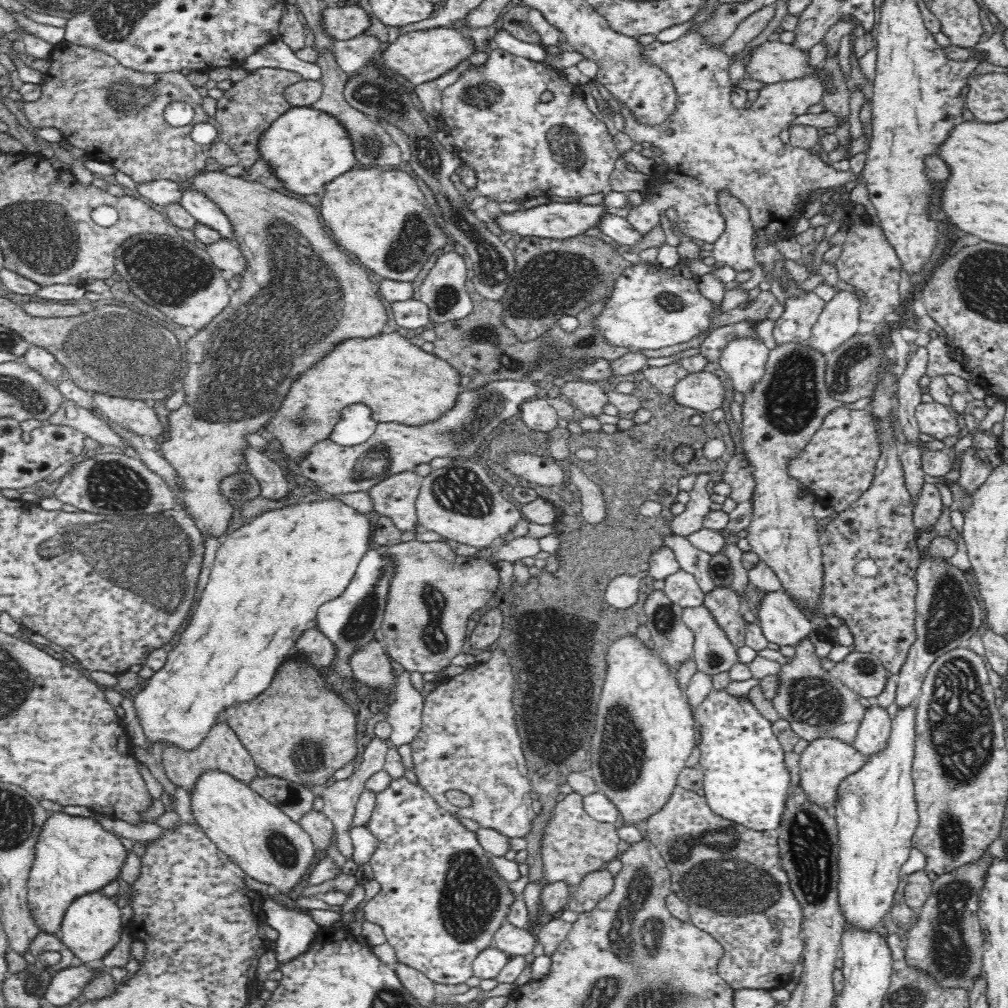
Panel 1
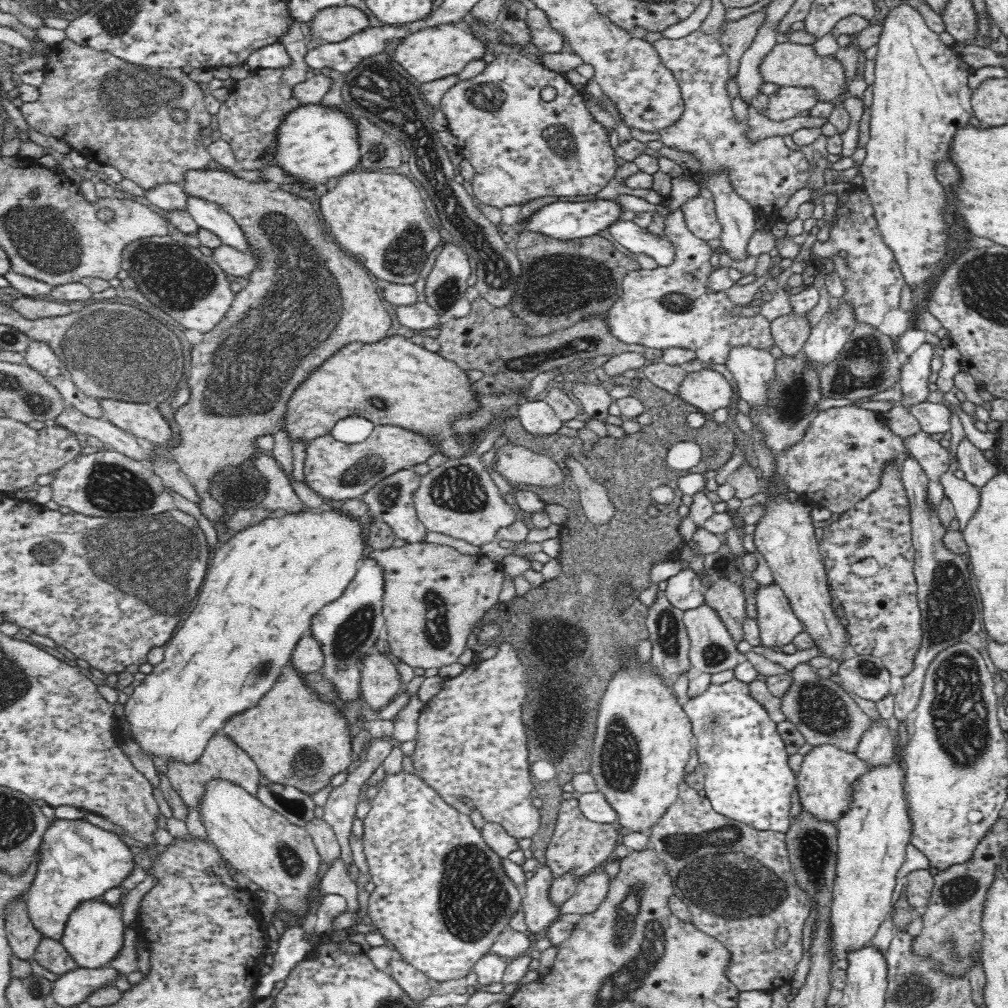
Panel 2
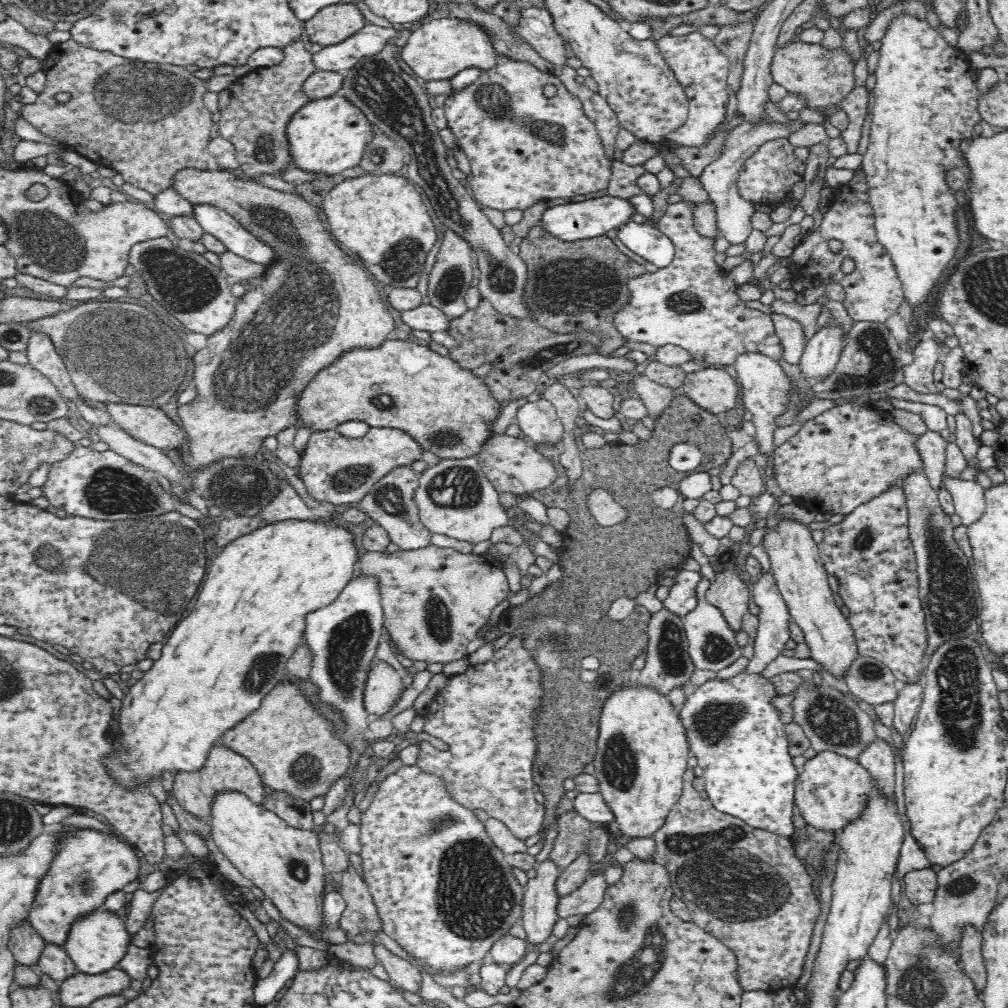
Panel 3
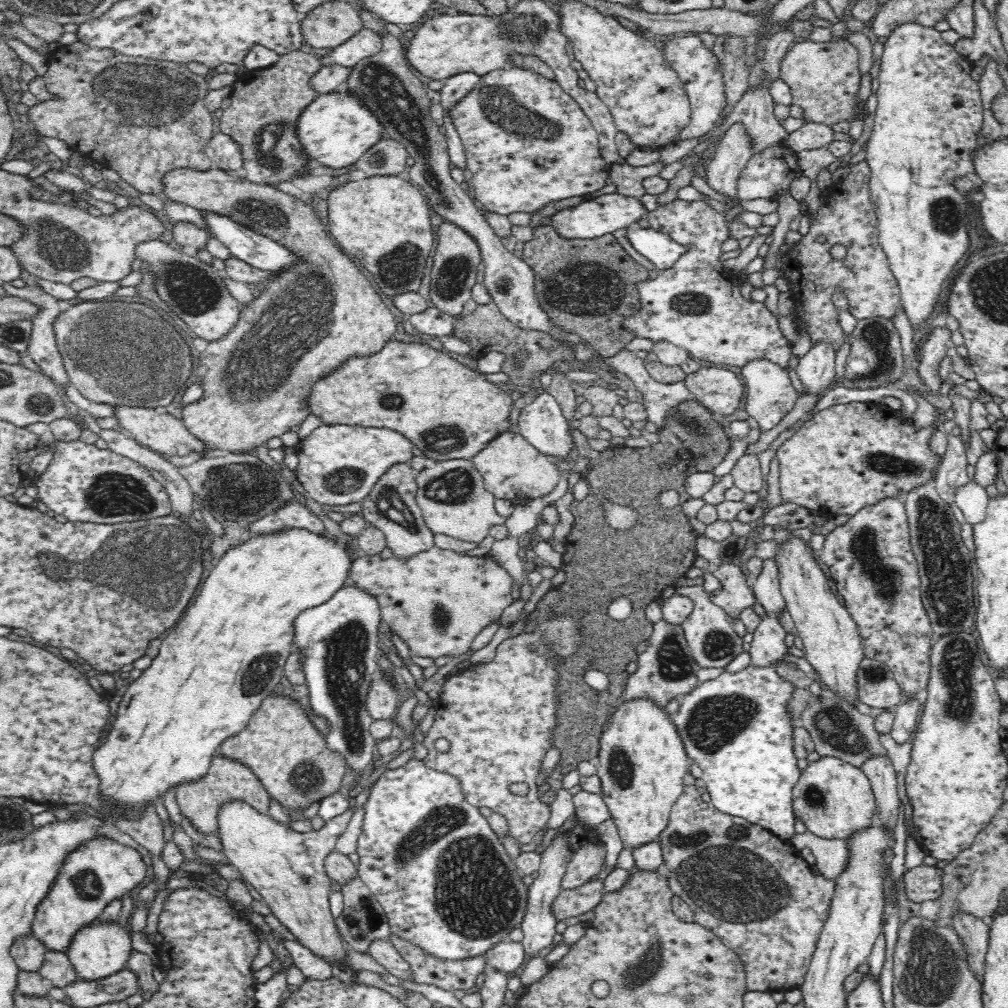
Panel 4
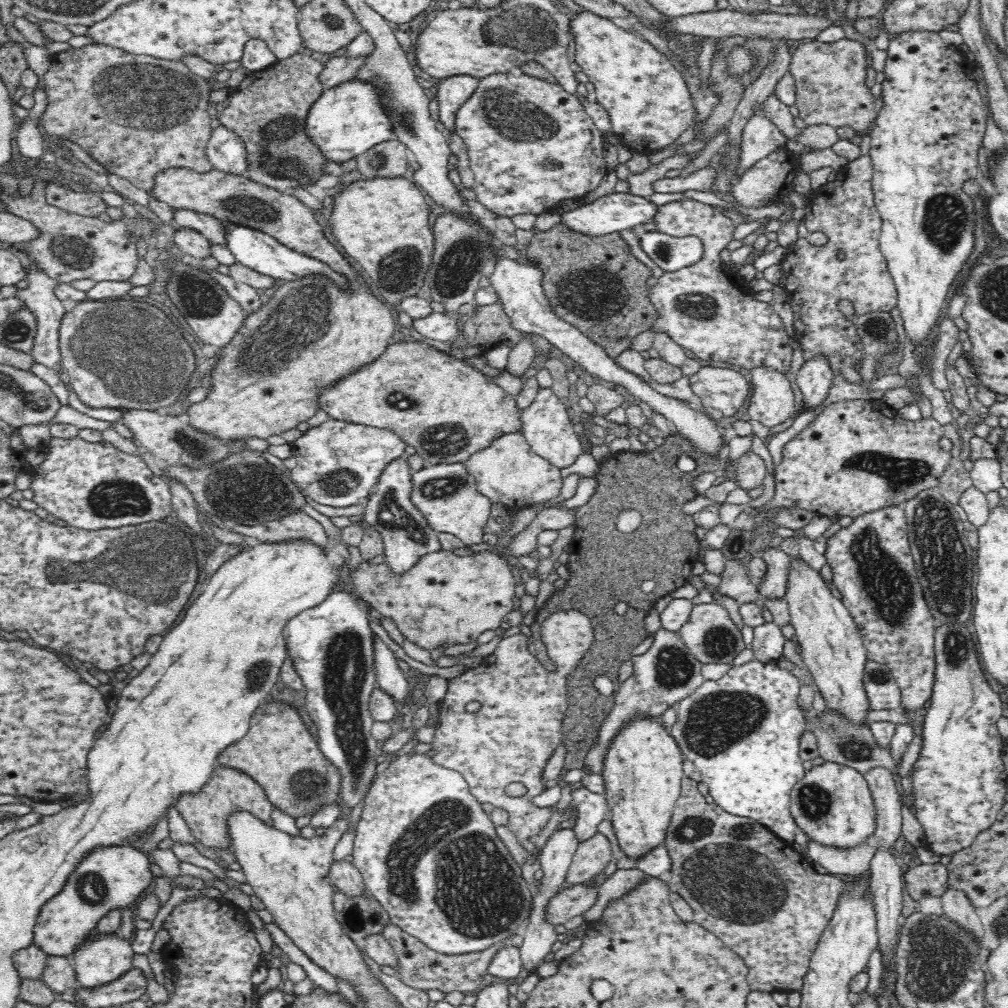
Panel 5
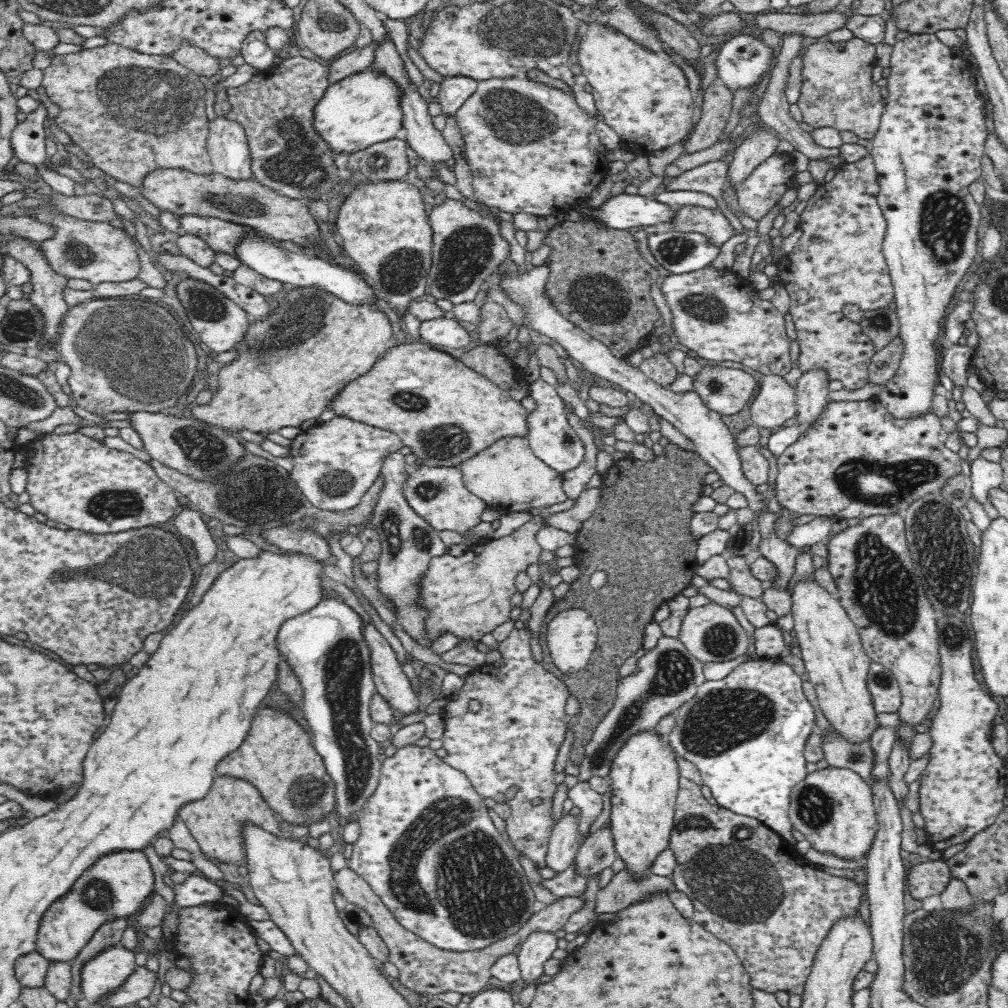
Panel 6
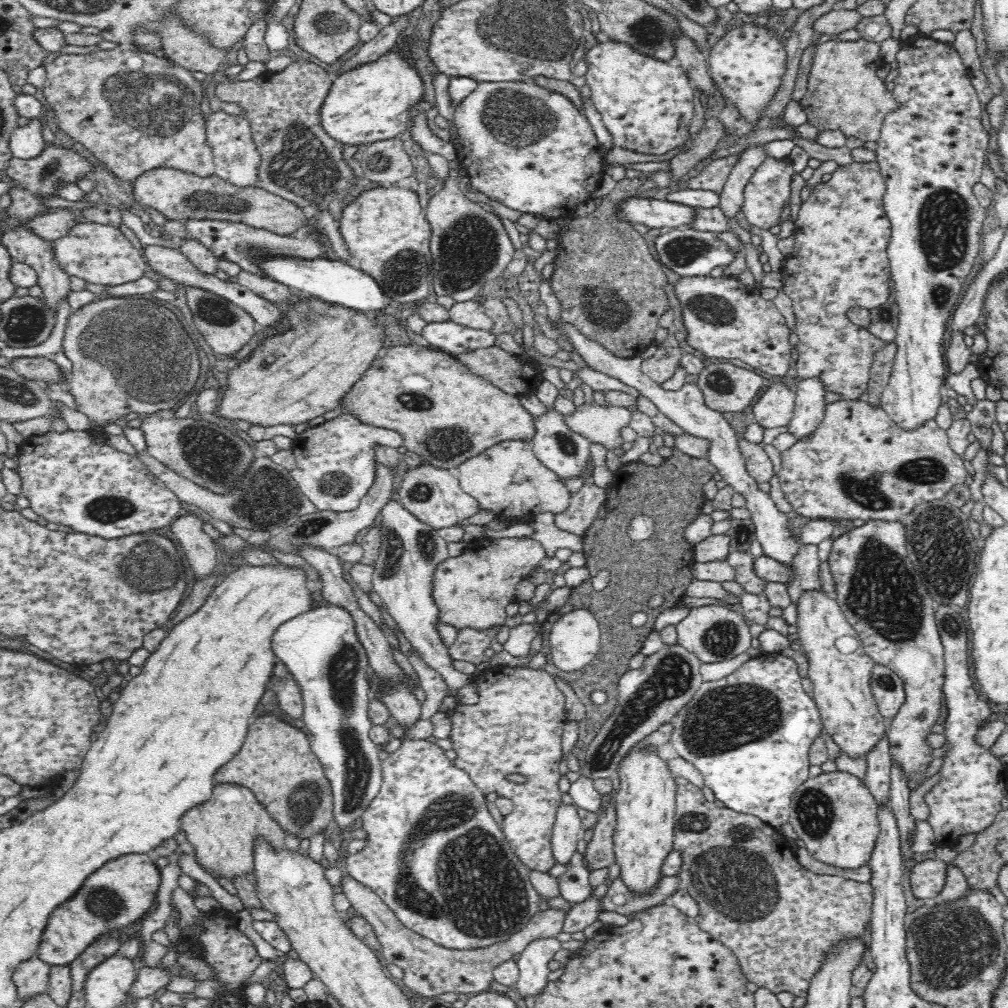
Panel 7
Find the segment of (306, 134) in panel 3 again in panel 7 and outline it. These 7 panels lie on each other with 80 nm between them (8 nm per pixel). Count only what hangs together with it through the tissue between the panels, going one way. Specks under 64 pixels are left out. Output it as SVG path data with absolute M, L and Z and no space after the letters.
M394 49L393 52L384 53L376 62L360 65L358 68L338 75L336 80L333 80L332 88L318 110L320 125L328 136L336 142L342 143L342 146L358 147L362 144L394 139L398 132L407 129L410 110L422 98L422 92L424 92L424 88L418 72L416 73L404 57L396 53Z

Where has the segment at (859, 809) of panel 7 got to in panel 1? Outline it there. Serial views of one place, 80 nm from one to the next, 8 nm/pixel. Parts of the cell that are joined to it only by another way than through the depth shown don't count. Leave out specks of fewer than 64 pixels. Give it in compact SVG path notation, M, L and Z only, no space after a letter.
M823 737L812 740L801 753L799 759L800 787L818 806L833 811L840 784L848 776L860 771L865 760L866 757L853 745L840 741L838 738Z

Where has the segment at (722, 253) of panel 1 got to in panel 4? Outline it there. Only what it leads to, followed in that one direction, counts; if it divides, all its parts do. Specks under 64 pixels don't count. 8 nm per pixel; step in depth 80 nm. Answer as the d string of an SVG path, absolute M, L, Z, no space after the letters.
M735 123L724 133L717 147L715 157L707 164L705 176L703 177L712 190L723 195L724 200L722 202L727 205L727 208L722 211L722 215L724 215L726 225L729 227L730 239L738 242L741 239L753 237L755 234L754 229L739 221L739 216L746 210L737 198L737 180L741 170L746 166L753 154L753 142L746 126L742 123Z

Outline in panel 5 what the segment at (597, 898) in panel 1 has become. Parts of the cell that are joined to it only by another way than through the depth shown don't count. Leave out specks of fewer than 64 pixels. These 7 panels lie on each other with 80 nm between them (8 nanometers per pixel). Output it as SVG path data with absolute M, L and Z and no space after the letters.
M588 882L568 886L556 893L548 903L546 920L555 924L565 923L584 914L589 908L594 906L598 898L598 886Z

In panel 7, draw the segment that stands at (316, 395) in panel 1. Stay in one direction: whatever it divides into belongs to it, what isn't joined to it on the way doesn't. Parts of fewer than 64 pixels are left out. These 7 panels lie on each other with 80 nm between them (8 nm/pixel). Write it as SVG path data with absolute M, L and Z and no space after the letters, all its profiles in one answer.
M418 344L385 349L368 372L344 394L339 406L340 412L350 413L362 423L400 433L408 451L418 454L423 464L436 468L455 470L465 460L502 440L530 441L534 436L533 416L523 407L519 396L508 394L472 373L457 357Z

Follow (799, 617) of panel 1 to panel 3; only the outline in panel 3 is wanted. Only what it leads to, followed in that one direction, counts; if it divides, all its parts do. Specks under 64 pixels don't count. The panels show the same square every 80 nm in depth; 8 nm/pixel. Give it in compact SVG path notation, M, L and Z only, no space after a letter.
M764 573L756 577L751 594L754 596L756 604L759 606L757 635L754 638L754 656L748 661L742 673L758 674L774 660L780 656L780 650L784 650L786 642L791 639L790 625L794 623L793 616L789 613L784 597L779 591L773 574Z

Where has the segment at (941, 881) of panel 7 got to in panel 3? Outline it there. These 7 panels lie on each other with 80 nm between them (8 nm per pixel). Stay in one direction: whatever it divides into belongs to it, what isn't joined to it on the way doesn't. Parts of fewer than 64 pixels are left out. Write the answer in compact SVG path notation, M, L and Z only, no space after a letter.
M930 867L913 870L904 875L903 883L906 896L916 907L931 903L937 886L937 873Z

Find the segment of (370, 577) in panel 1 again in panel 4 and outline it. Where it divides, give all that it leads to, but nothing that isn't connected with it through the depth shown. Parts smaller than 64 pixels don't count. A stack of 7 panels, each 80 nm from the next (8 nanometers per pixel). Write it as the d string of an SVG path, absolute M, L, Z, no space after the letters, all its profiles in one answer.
M343 586L335 592L328 602L317 607L308 607L295 620L295 649L303 656L303 669L306 675L305 684L309 688L309 703L316 716L324 716L332 730L326 736L326 743L332 751L337 751L345 762L352 766L354 772L360 773L369 768L377 749L376 739L370 733L373 719L366 711L366 698L372 680L379 672L380 639L378 626L381 622L381 608L371 592L359 586Z

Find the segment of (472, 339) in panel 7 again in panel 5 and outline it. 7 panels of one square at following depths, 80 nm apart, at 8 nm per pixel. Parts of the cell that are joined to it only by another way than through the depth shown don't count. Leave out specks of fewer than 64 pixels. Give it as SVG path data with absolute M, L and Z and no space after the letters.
M432 312L424 318L414 318L412 320L413 328L416 332L422 334L424 338L438 340L438 342L454 342L458 334L455 315L448 313Z

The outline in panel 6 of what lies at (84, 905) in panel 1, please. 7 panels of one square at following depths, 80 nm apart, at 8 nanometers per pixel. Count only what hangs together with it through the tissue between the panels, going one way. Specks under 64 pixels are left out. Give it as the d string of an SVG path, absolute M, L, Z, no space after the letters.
M118 942L86 960L80 968L81 990L89 1003L98 1004L102 996L119 988L137 967L136 949L127 949Z

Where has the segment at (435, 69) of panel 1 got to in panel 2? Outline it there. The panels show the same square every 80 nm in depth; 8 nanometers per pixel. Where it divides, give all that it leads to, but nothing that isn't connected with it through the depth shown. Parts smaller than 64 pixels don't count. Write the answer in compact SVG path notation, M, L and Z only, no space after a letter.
M443 24L426 28L400 40L394 50L394 62L404 68L412 78L420 83L438 81L440 77L459 74L472 60L484 56L484 45L478 36L462 25Z

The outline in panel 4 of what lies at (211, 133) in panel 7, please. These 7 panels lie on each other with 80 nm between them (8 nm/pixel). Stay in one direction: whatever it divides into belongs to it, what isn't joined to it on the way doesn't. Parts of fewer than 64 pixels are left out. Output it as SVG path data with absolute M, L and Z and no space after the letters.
M222 132L212 135L206 145L205 153L224 171L242 168L240 145L231 136Z

